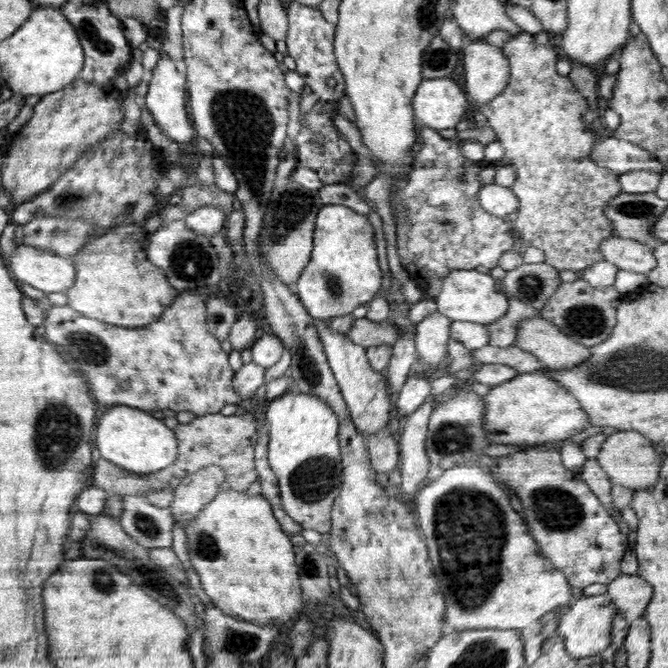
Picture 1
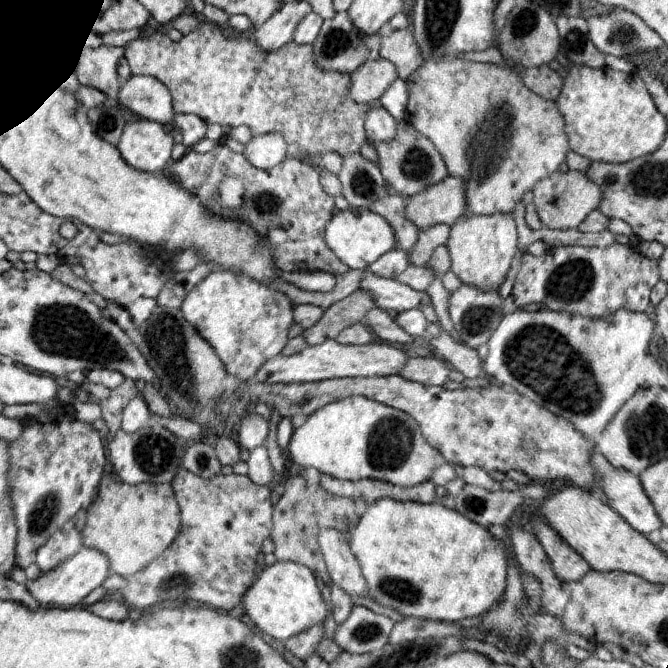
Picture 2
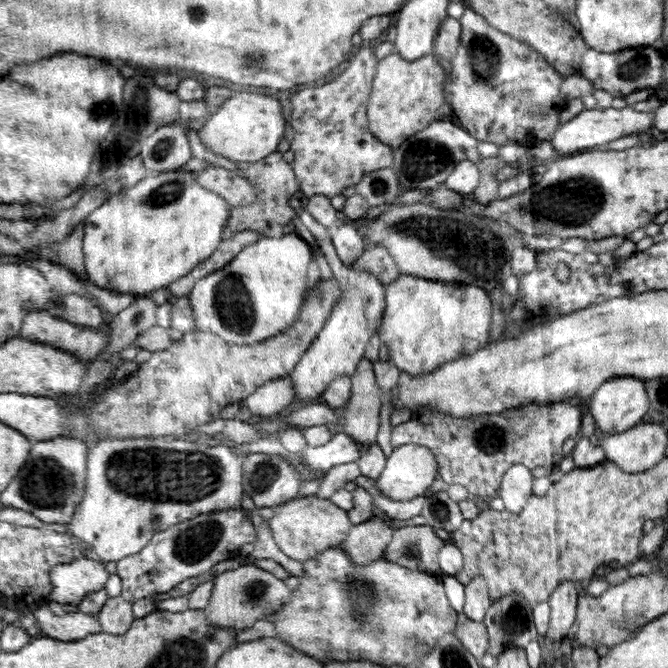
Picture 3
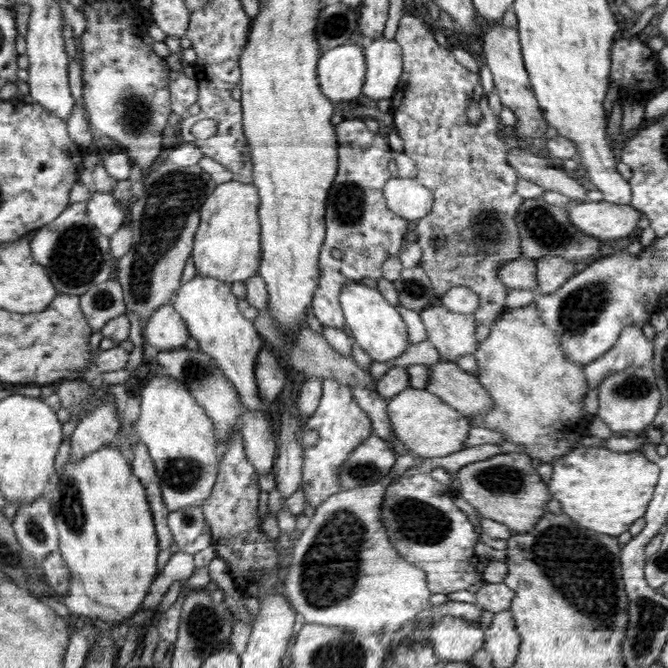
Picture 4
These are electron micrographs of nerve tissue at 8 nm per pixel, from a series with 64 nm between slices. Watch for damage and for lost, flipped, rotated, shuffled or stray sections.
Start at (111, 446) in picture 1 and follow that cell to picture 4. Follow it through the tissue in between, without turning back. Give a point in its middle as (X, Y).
(20, 437)

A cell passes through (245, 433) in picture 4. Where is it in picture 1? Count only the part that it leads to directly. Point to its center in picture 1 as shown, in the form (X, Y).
(383, 452)

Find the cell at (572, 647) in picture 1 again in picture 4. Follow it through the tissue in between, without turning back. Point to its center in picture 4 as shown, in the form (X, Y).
(455, 640)

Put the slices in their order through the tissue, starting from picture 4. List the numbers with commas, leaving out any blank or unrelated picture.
4, 3, 2, 1

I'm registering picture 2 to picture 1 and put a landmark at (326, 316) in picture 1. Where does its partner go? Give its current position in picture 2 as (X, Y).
(270, 363)

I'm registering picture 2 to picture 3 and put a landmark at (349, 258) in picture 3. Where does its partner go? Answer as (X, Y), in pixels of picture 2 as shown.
(261, 414)

